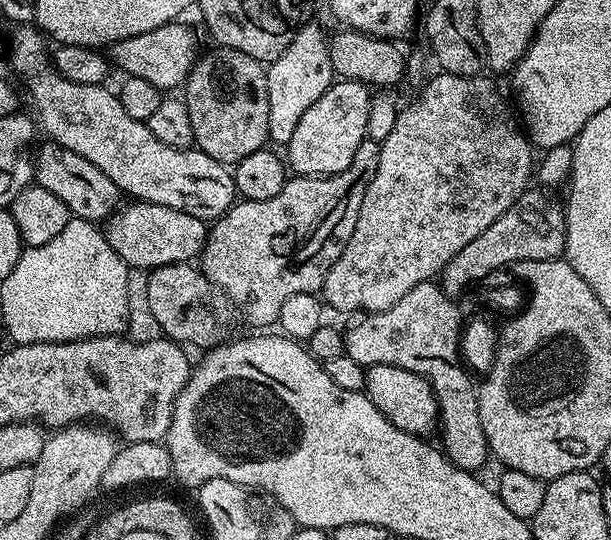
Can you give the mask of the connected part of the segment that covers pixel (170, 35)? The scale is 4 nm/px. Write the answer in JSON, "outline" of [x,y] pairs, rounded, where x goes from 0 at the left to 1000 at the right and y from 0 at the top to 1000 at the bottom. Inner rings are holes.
{"outline":[[[298,41],[270,44],[255,56],[242,56],[242,63],[223,63],[223,70],[203,70],[178,83],[177,111],[206,141],[236,144],[236,152],[249,152],[249,159],[267,167],[296,165],[318,126],[321,94],[318,96],[318,59],[303,52]]]}

